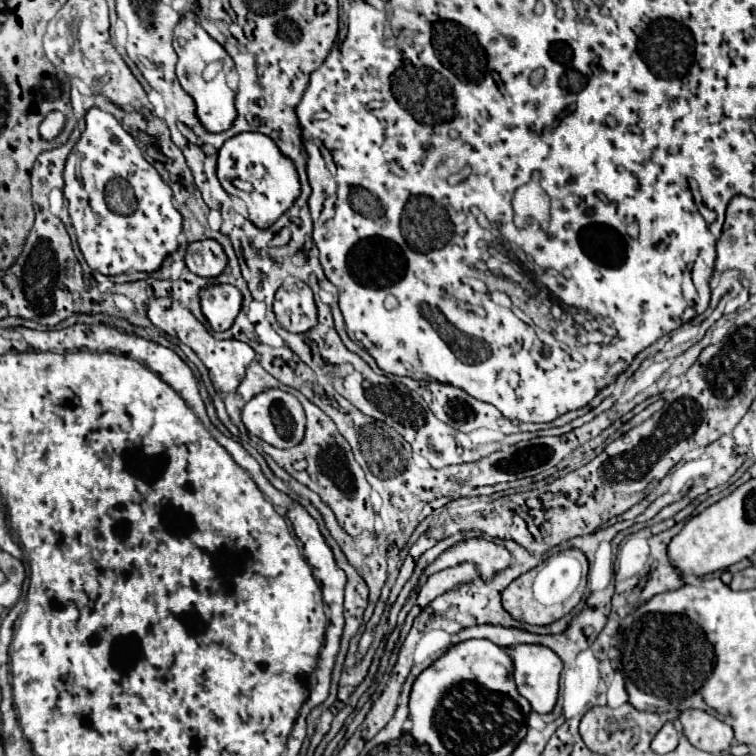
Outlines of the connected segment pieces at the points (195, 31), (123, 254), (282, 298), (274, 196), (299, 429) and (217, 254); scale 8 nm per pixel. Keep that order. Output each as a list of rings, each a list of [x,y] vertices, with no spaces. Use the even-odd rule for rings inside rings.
[[[189,12],[185,14],[179,24],[175,26],[175,38],[173,38],[173,48],[179,56],[177,62],[177,78],[181,82],[181,86],[193,96],[195,104],[197,104],[197,116],[203,122],[203,126],[211,132],[223,132],[231,126],[231,122],[237,116],[235,110],[236,92],[227,86],[227,72],[233,70],[235,62],[233,58],[225,52],[225,48],[215,42],[195,20],[195,16]],[[213,62],[219,62],[219,68],[215,74],[207,74],[207,66],[211,66]]]
[[[91,108],[85,120],[87,128],[71,150],[63,174],[63,192],[69,200],[69,216],[75,228],[79,250],[85,256],[85,262],[105,276],[117,276],[129,270],[157,272],[163,260],[177,250],[177,236],[183,230],[181,214],[173,208],[173,192],[161,180],[157,170],[143,158],[133,136],[125,132],[123,126],[111,114],[99,108]]]
[[[301,280],[283,284],[277,290],[273,312],[277,316],[277,322],[295,334],[305,334],[317,324],[317,306],[313,292]]]
[[[241,132],[219,148],[217,178],[229,196],[237,196],[247,204],[247,218],[261,230],[273,226],[301,194],[295,164],[279,150],[273,138],[261,132]]]
[[[265,390],[251,398],[243,408],[243,424],[249,430],[249,434],[261,438],[263,442],[275,446],[275,448],[293,448],[303,440],[305,434],[305,412],[299,400],[293,394],[287,394],[283,390]]]
[[[199,240],[187,248],[185,264],[197,276],[217,278],[219,274],[223,274],[225,266],[227,266],[227,256],[219,242]]]

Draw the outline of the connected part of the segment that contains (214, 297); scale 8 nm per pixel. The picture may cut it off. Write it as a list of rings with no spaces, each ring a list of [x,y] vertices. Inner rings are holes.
[[[231,284],[203,288],[201,308],[205,318],[209,320],[209,326],[215,332],[223,332],[233,326],[241,310],[241,304],[243,304],[243,294]]]

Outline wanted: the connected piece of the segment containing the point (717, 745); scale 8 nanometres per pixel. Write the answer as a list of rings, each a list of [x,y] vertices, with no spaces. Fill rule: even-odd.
[[[685,710],[679,714],[679,720],[687,740],[703,752],[721,754],[733,744],[731,726],[703,710]]]

